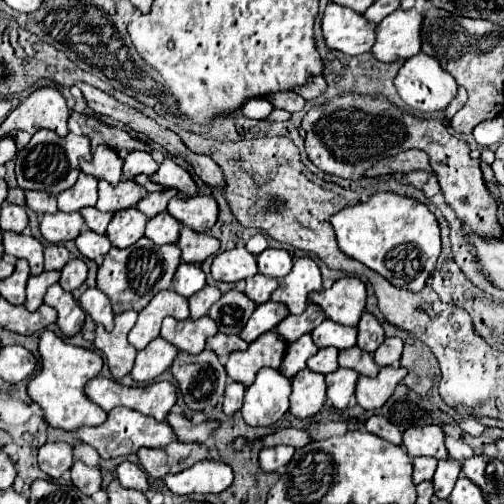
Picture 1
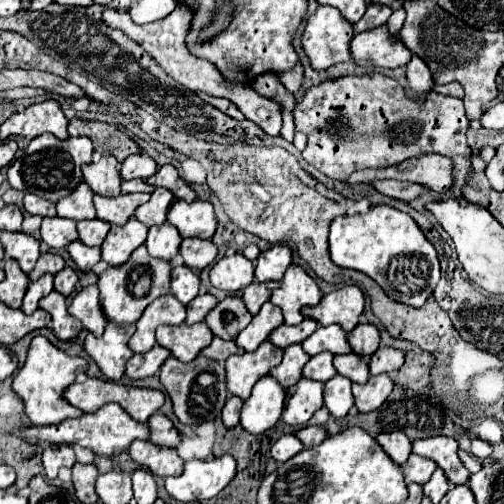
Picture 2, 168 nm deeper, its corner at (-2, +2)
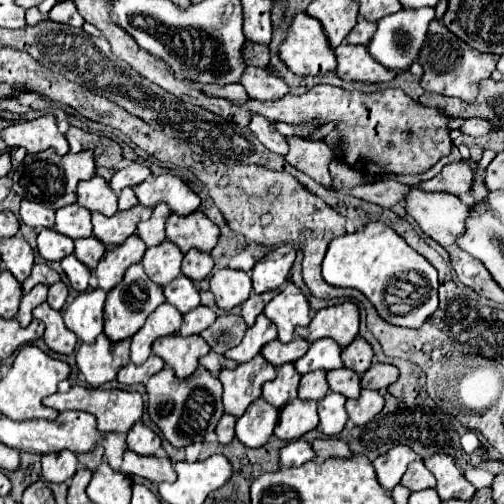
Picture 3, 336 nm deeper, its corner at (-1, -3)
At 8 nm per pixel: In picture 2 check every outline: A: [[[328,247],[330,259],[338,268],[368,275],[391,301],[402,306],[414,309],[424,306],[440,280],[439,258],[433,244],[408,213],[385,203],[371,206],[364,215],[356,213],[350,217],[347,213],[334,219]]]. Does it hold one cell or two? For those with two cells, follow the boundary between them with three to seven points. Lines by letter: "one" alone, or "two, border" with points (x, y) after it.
A: one

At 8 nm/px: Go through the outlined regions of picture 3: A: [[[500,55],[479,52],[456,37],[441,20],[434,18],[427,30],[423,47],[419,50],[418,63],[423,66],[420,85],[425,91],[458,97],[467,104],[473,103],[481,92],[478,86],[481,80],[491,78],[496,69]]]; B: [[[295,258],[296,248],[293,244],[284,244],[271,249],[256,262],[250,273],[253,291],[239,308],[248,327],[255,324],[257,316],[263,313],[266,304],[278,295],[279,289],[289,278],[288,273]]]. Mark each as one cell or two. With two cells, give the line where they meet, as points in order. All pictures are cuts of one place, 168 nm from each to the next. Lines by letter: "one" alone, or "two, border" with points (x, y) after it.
A: one
B: two, border (278, 289), (270, 289), (261, 293), (252, 291)

